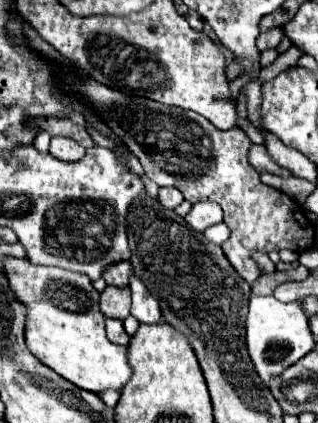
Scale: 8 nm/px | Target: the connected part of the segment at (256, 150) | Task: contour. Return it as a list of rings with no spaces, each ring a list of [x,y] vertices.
[[[252,144],[252,146],[250,146],[248,162],[250,162],[258,172],[270,172],[270,174],[276,174],[276,176],[290,178],[286,170],[280,170],[280,166],[276,166],[276,164],[268,158],[268,154],[264,154],[264,146],[260,146],[260,144]]]

